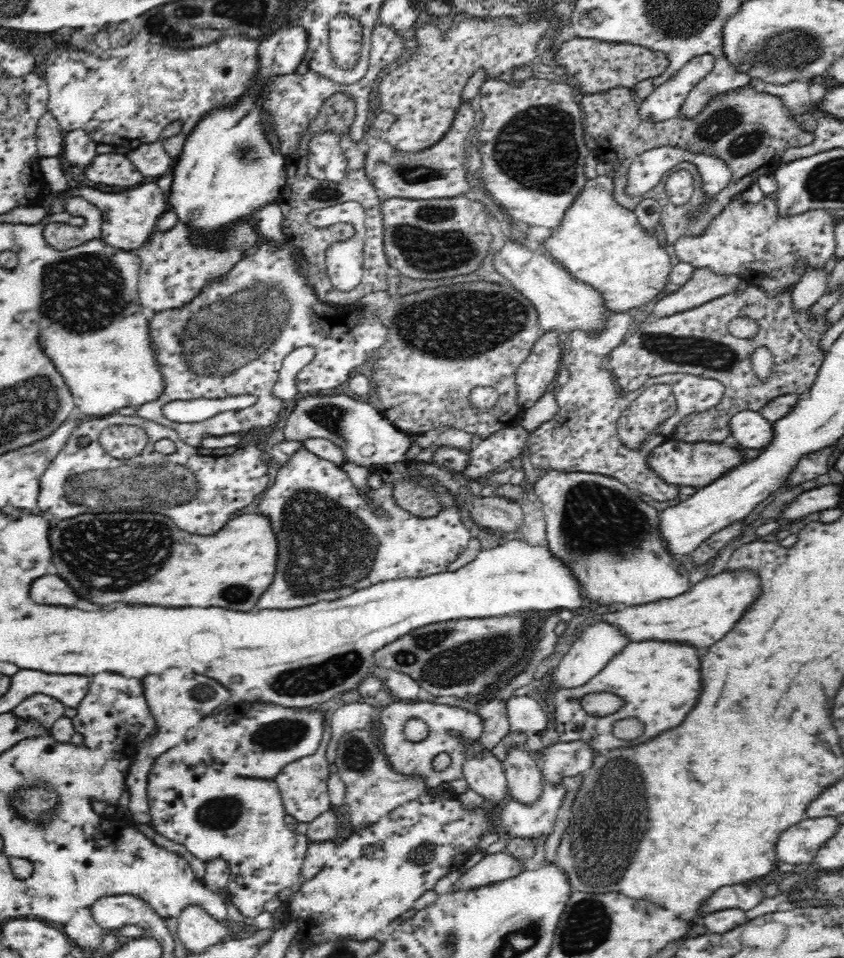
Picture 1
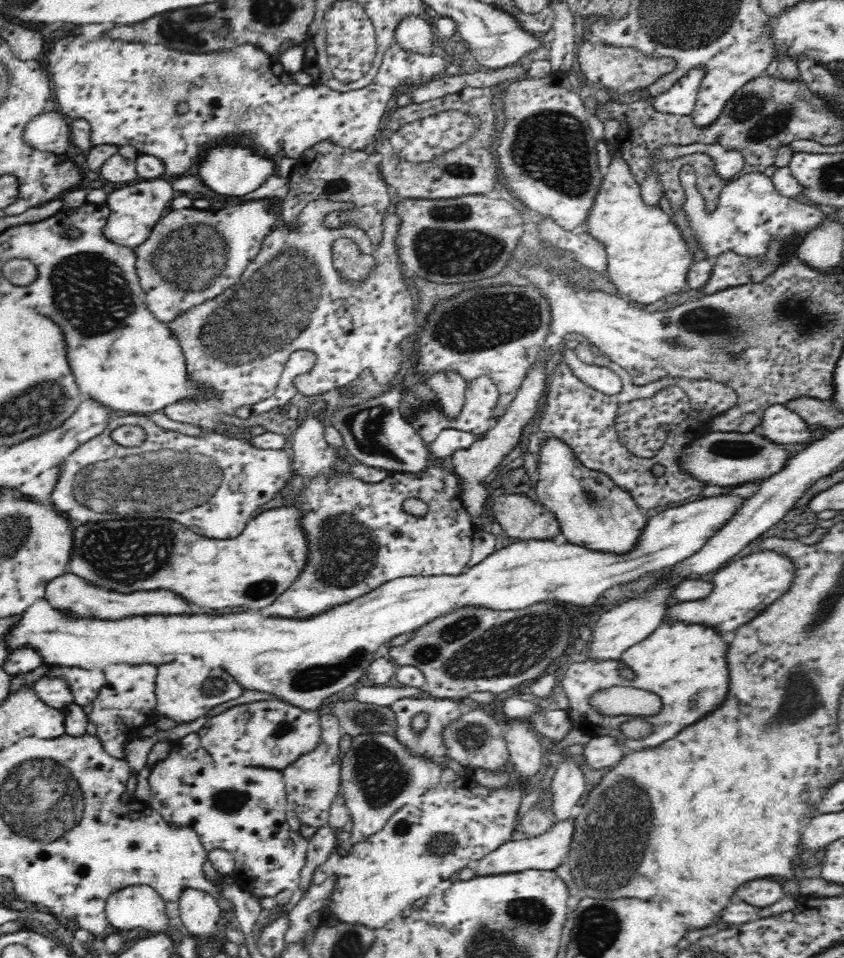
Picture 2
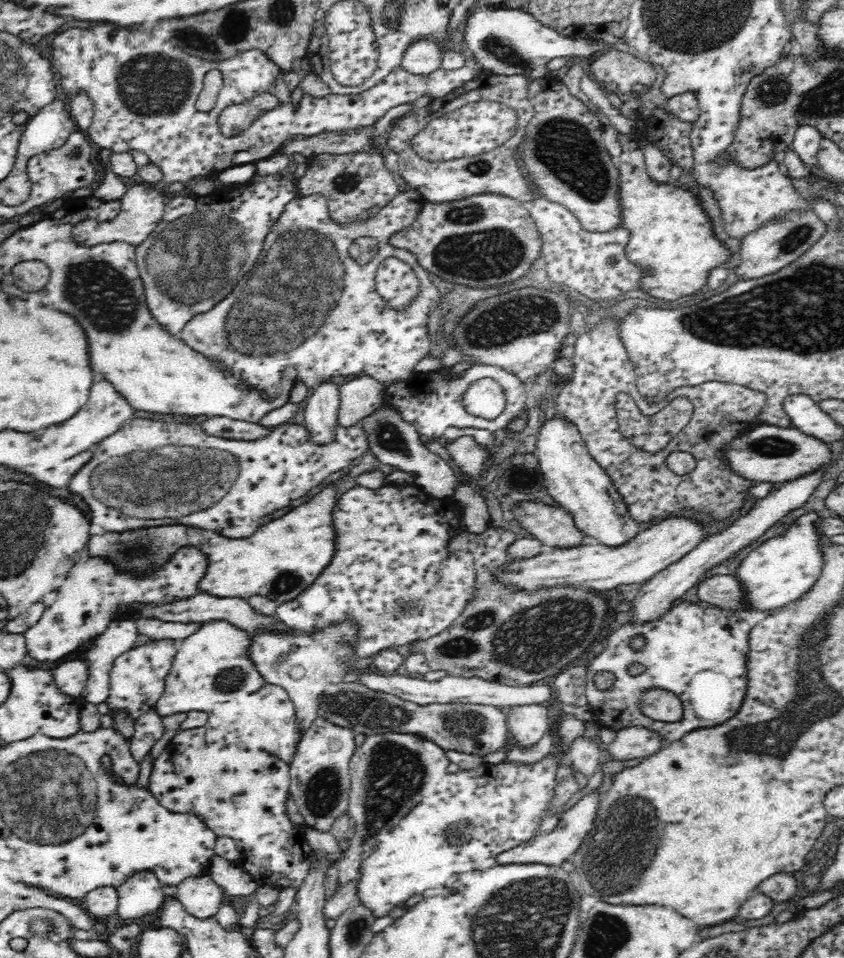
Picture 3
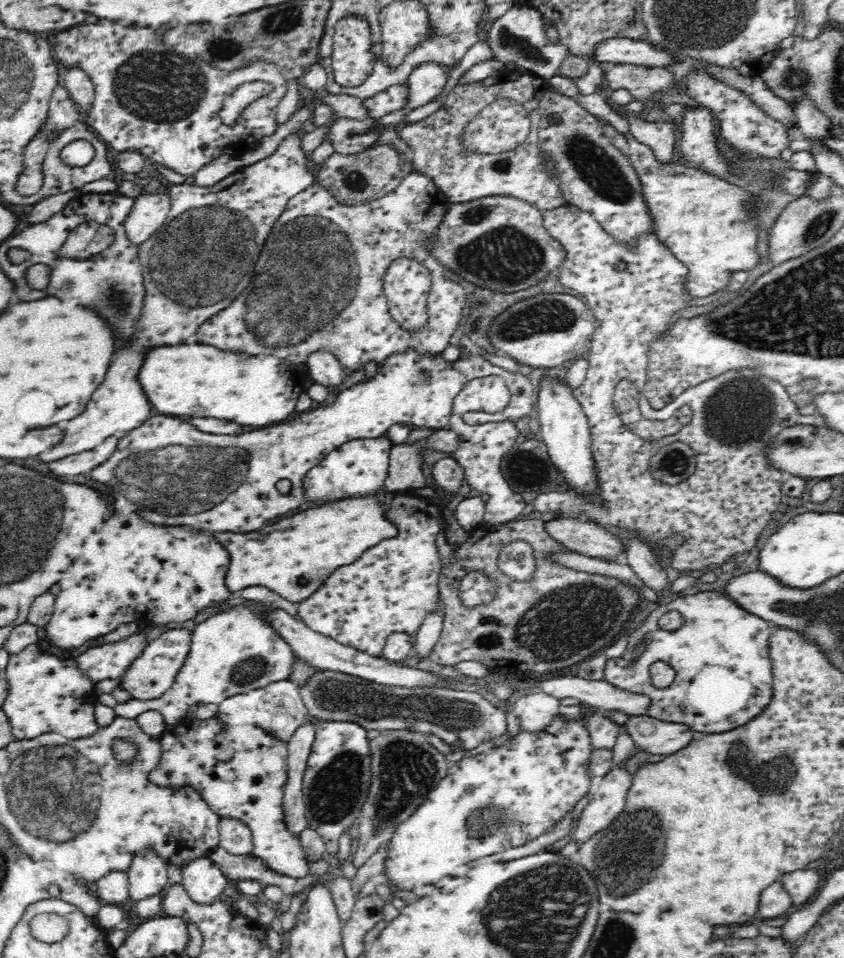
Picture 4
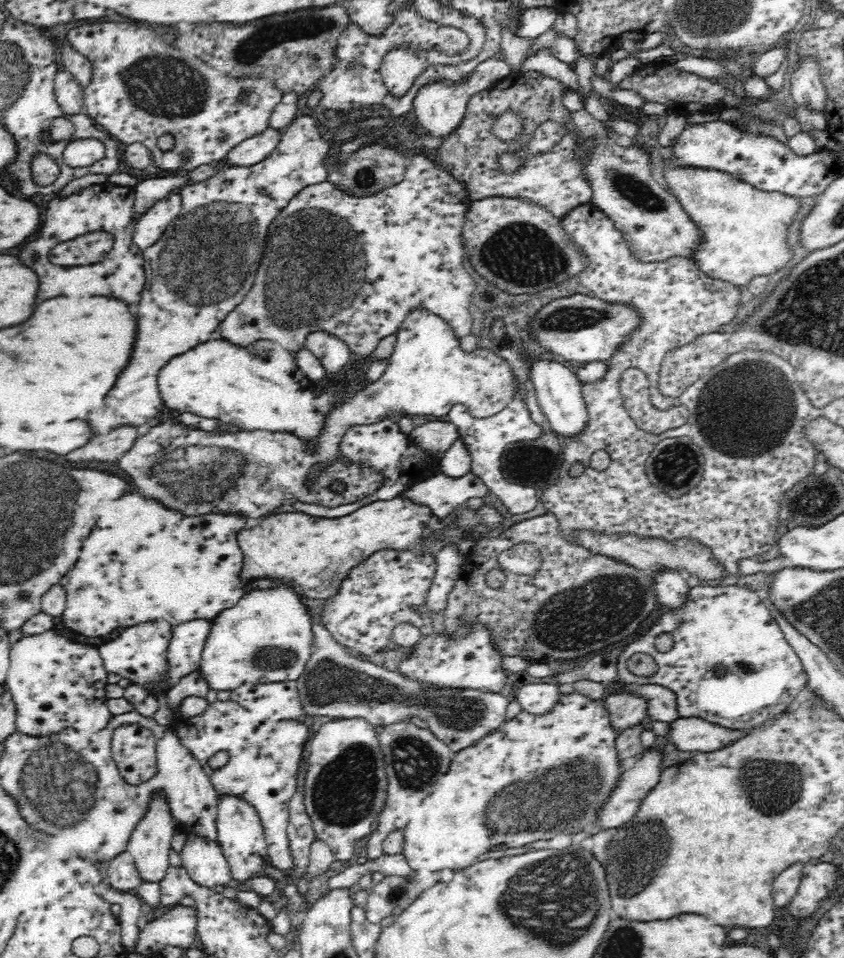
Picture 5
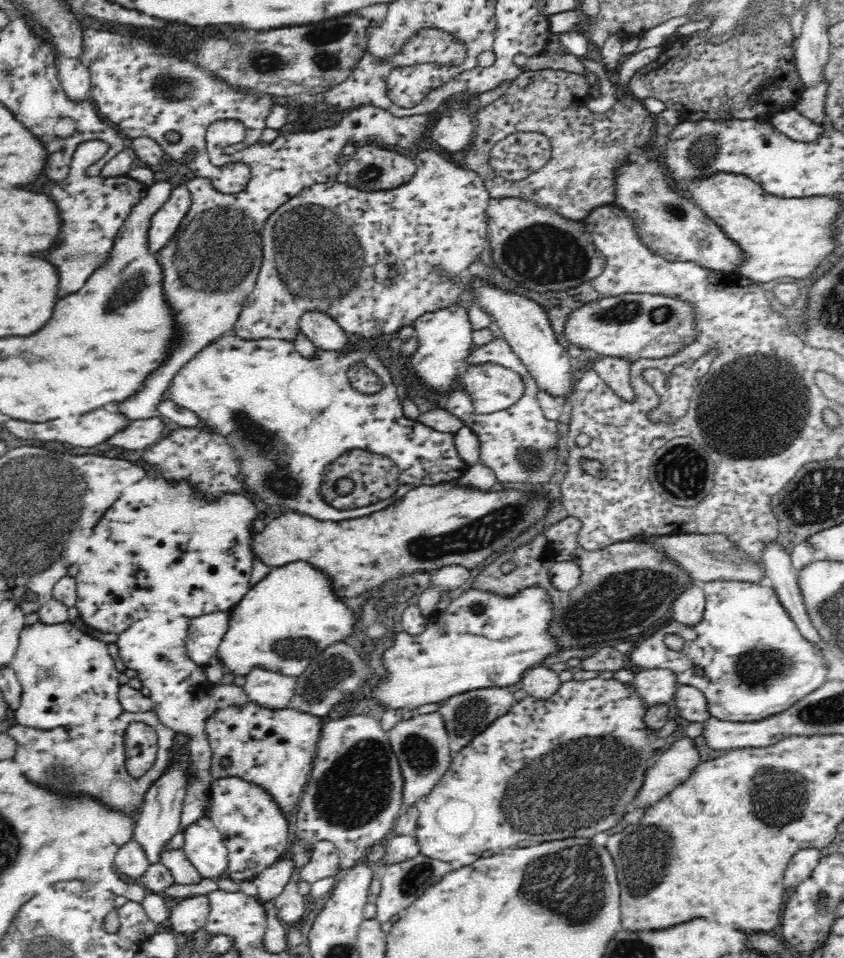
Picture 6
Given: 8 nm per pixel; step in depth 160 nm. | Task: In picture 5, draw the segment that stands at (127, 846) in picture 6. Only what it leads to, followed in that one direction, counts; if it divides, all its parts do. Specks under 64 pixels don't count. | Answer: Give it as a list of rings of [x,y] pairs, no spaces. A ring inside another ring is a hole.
[[[130,851],[118,853],[107,864],[107,880],[114,889],[134,891],[143,881]]]

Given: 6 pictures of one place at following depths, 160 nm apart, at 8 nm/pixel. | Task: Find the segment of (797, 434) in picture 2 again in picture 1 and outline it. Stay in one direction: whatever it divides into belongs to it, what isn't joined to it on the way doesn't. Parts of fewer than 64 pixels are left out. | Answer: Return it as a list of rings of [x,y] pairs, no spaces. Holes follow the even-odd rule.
[[[760,411],[738,412],[727,428],[732,429],[729,440],[744,448],[762,449],[776,440],[774,421]]]

